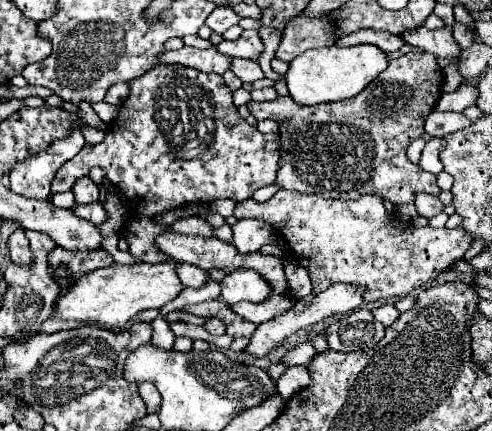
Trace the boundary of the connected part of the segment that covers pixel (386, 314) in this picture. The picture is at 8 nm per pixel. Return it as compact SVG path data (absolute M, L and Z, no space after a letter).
M382 304L382 306L374 308L372 314L374 314L374 318L376 318L378 322L382 322L384 326L390 326L390 324L400 316L400 312L396 310L394 304Z

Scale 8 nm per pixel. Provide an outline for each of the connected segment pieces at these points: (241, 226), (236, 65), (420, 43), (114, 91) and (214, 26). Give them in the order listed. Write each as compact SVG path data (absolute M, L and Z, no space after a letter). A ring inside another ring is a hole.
M238 220L232 226L232 246L242 252L258 252L264 244L278 240L278 234L260 220Z
M234 58L232 68L230 68L242 83L253 83L256 80L264 78L264 72L260 70L260 66L254 60L242 60L242 58Z
M418 26L418 28L410 28L410 32L402 32L400 38L406 44L414 46L416 50L432 52L436 58L452 60L452 58L458 58L460 54L460 48L454 42L450 26L440 30L428 30L426 26Z
M119 82L119 83L112 85L109 88L104 98L104 101L110 104L116 105L116 106L121 106L123 102L126 100L126 98L128 97L128 95L129 95L128 83ZM114 96L116 96L118 100L116 100Z
M230 6L214 8L214 12L206 18L206 26L216 34L222 34L224 30L228 30L230 26L234 26L238 22L240 22L240 16Z

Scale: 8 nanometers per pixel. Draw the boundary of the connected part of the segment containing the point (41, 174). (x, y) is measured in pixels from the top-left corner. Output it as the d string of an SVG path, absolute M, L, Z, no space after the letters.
M70 128L70 136L62 140L54 140L44 152L28 156L18 162L10 172L10 188L26 198L48 198L50 182L56 170L74 158L84 146L84 136L80 128Z

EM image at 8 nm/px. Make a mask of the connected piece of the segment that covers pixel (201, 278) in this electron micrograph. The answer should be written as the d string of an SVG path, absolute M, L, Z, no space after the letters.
M178 262L180 264L180 280L182 280L182 284L184 286L190 286L190 288L200 288L200 286L204 286L206 282L208 282L208 272L206 270L200 270L200 268L196 268L196 266L192 266L192 264L186 264L186 262Z

